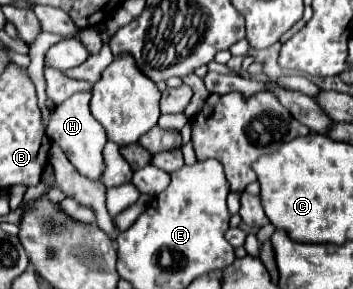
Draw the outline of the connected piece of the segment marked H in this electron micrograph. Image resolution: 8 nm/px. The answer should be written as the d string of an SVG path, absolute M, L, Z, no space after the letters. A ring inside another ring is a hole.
M79 92L73 94L71 98L67 98L65 102L61 102L55 112L49 116L49 126L47 126L47 134L49 138L59 144L63 148L63 152L67 154L67 158L71 160L71 164L87 178L91 180L99 180L101 178L101 170L103 170L103 146L107 144L107 135L105 129L91 114L89 110L89 92Z

